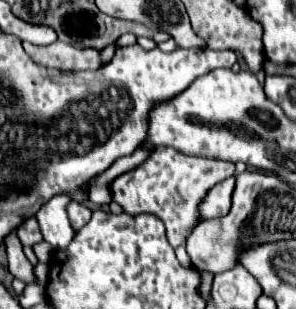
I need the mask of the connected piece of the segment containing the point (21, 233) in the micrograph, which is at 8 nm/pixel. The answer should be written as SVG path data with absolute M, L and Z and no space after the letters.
M35 217L27 219L27 221L21 225L21 229L17 229L17 237L19 237L19 241L21 241L23 245L29 245L29 247L33 247L35 243L42 241L43 236L41 229L39 229L37 219L35 219Z

